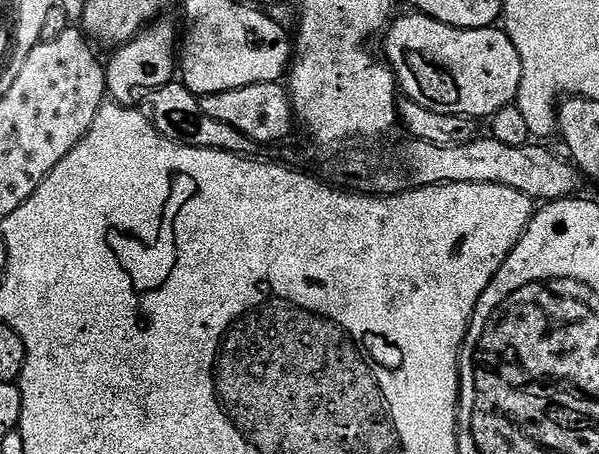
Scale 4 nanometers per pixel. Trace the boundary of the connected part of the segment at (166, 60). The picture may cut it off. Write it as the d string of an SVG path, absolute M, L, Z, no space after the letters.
M157 19L134 40L121 45L106 61L106 93L117 105L131 106L132 93L147 95L153 89L169 84L178 73L178 33L168 19Z

